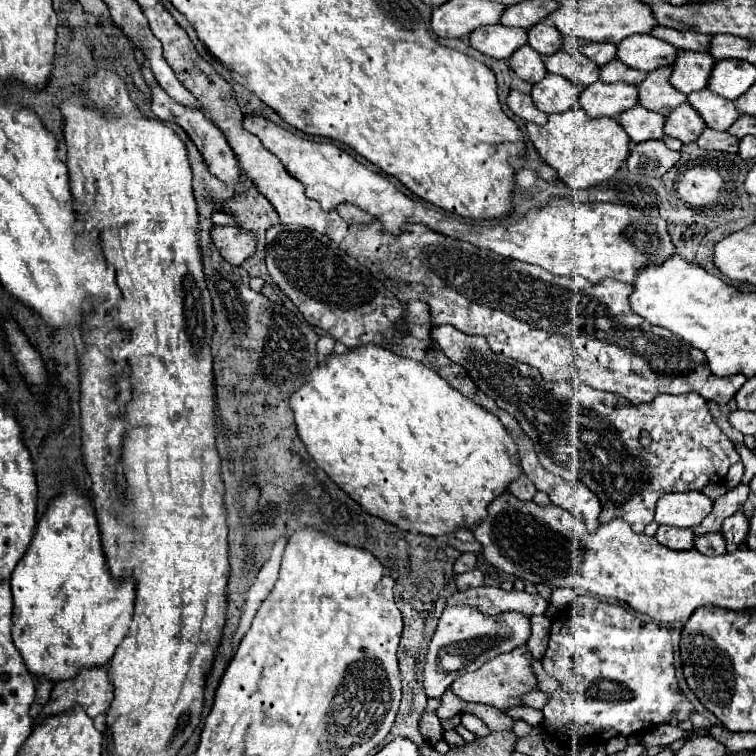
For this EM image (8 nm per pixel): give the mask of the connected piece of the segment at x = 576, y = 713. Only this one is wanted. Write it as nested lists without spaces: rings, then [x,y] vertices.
[[[578,596],[576,606],[566,618],[558,618],[550,628],[550,642],[542,658],[544,670],[560,682],[560,688],[550,694],[550,702],[542,708],[544,726],[552,728],[564,742],[606,744],[614,736],[634,736],[646,732],[650,726],[668,724],[672,718],[684,722],[696,712],[692,702],[684,696],[674,674],[674,650],[670,630],[638,618],[630,610],[604,602],[594,596]]]

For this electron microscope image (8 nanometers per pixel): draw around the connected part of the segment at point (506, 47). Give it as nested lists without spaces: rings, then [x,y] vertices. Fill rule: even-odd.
[[[502,24],[496,26],[480,26],[470,34],[470,46],[490,58],[506,60],[526,44],[526,30],[508,28]]]

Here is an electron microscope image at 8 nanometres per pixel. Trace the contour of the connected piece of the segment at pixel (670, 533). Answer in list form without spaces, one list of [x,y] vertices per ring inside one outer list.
[[[660,526],[656,540],[672,550],[692,550],[694,548],[694,532],[686,530],[686,528]]]

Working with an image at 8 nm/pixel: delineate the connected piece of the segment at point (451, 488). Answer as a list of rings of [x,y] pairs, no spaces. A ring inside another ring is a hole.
[[[376,344],[348,350],[346,354],[332,354],[332,358],[328,358],[326,364],[320,364],[316,368],[316,372],[312,372],[308,382],[298,392],[292,394],[290,406],[294,410],[298,436],[302,438],[302,442],[304,442],[306,450],[310,452],[310,456],[314,458],[314,462],[330,476],[330,480],[340,490],[344,490],[354,502],[358,502],[368,514],[378,516],[386,522],[392,522],[394,526],[398,526],[402,530],[416,530],[424,536],[436,538],[436,536],[452,534],[458,528],[474,528],[476,524],[480,524],[486,518],[488,504],[496,496],[504,494],[506,488],[510,486],[510,482],[514,482],[522,474],[522,468],[518,462],[518,446],[512,440],[512,436],[508,434],[508,430],[502,426],[502,422],[492,412],[484,410],[482,406],[474,404],[466,396],[458,394],[444,378],[440,378],[428,366],[414,362],[410,358],[396,356],[396,354],[392,354],[386,348],[380,348]]]

